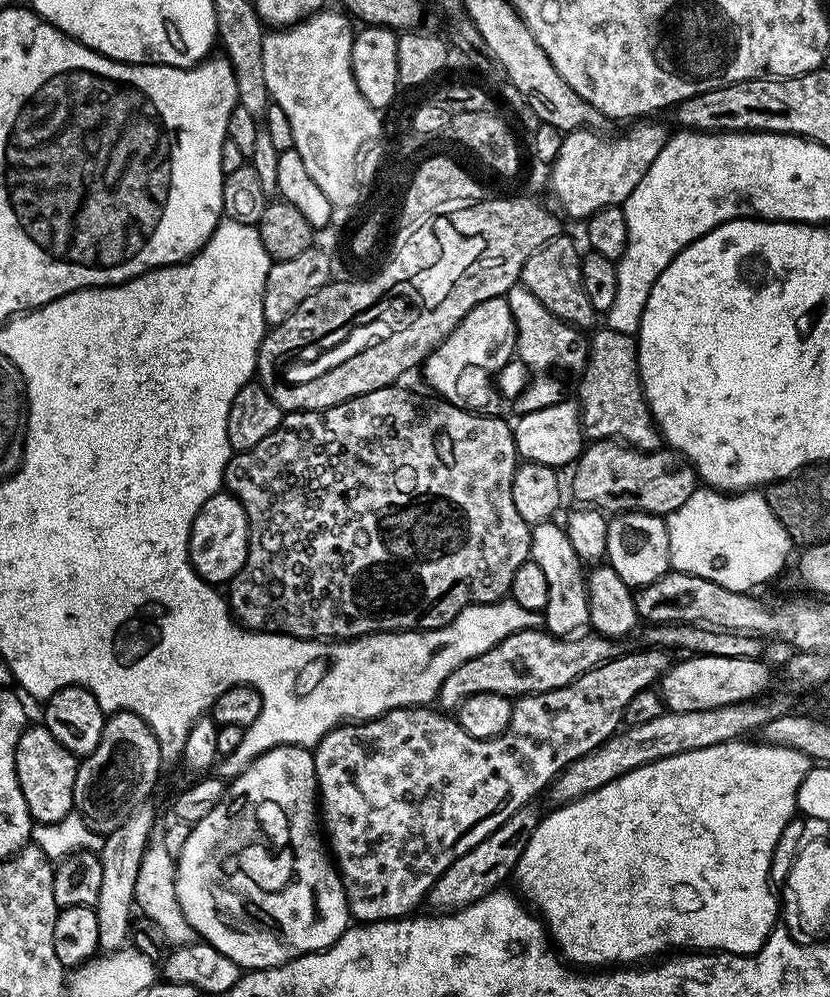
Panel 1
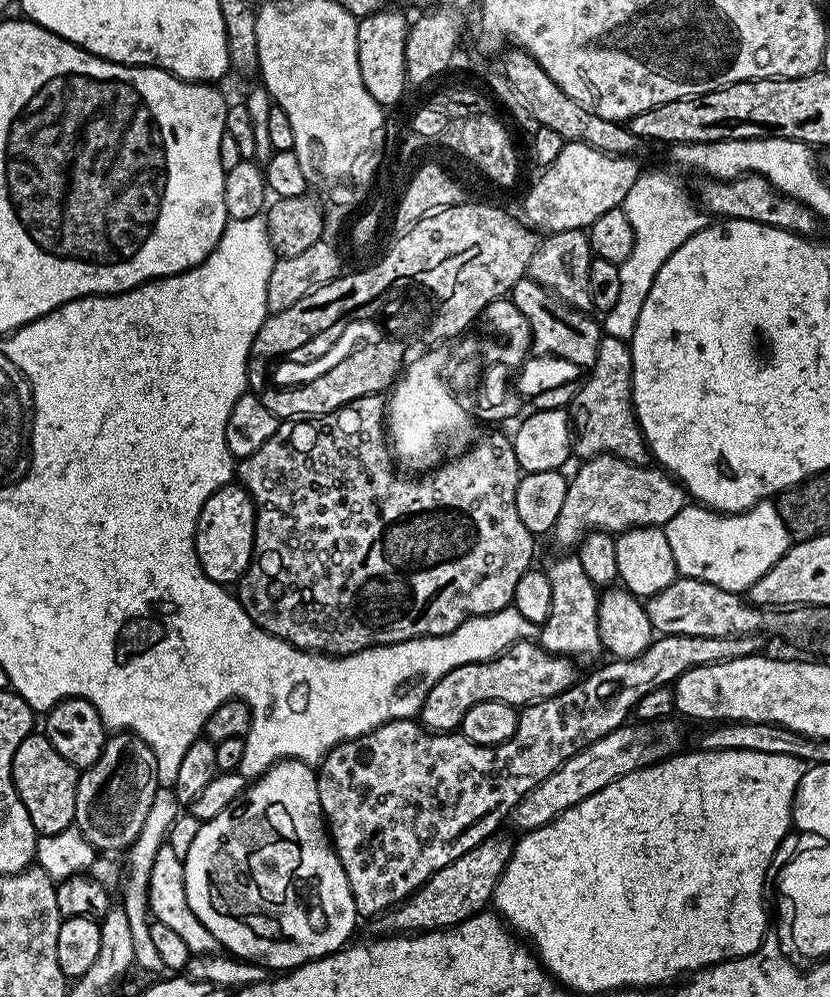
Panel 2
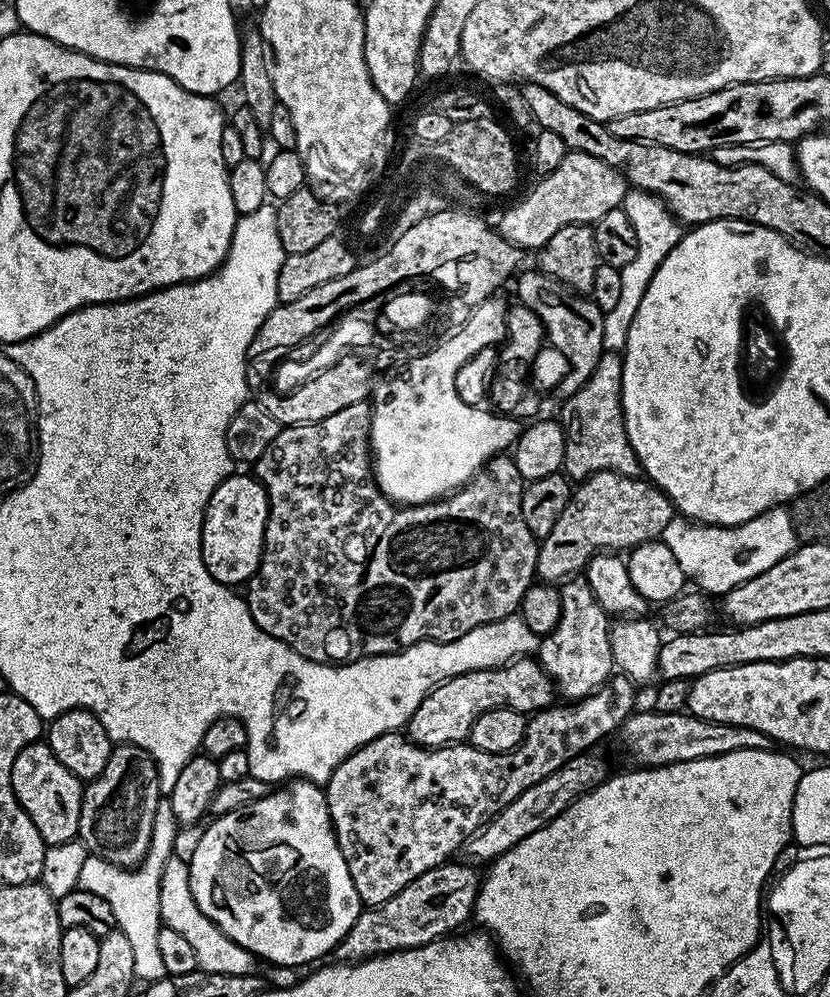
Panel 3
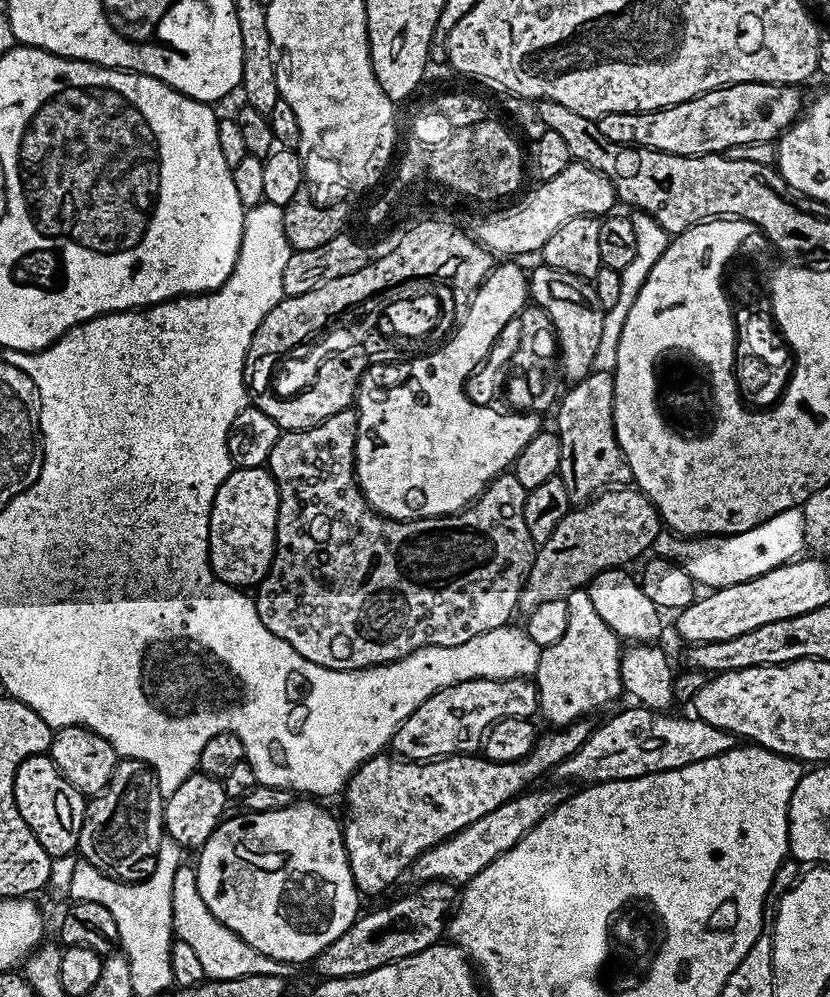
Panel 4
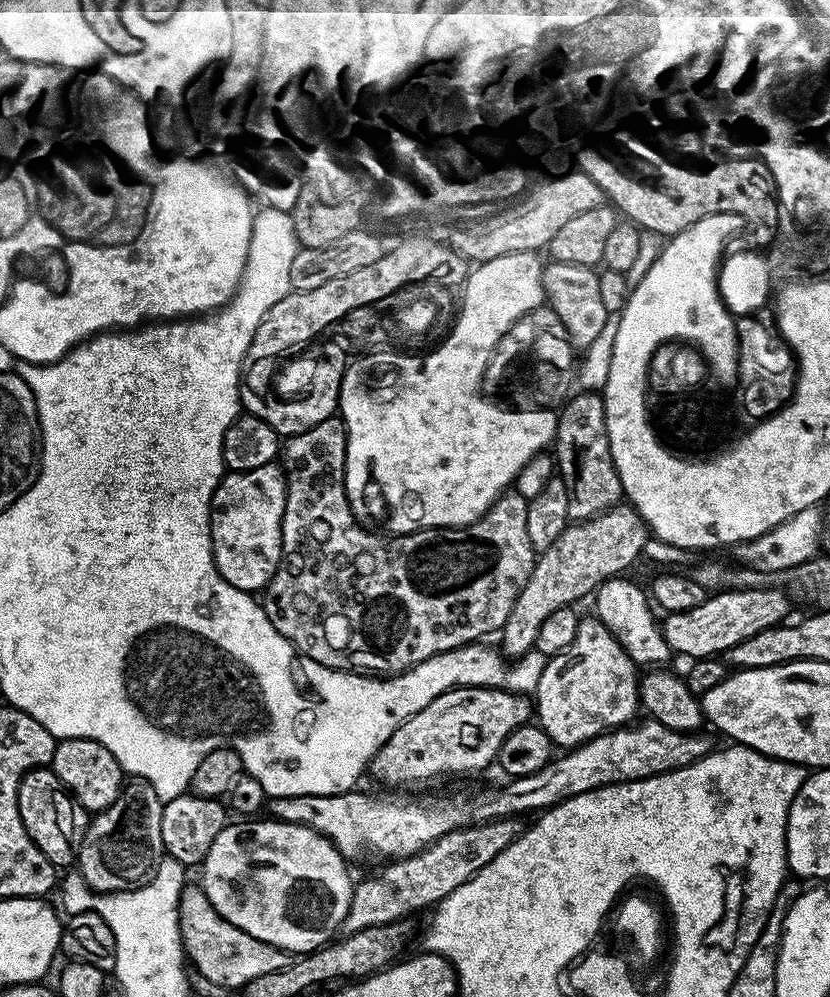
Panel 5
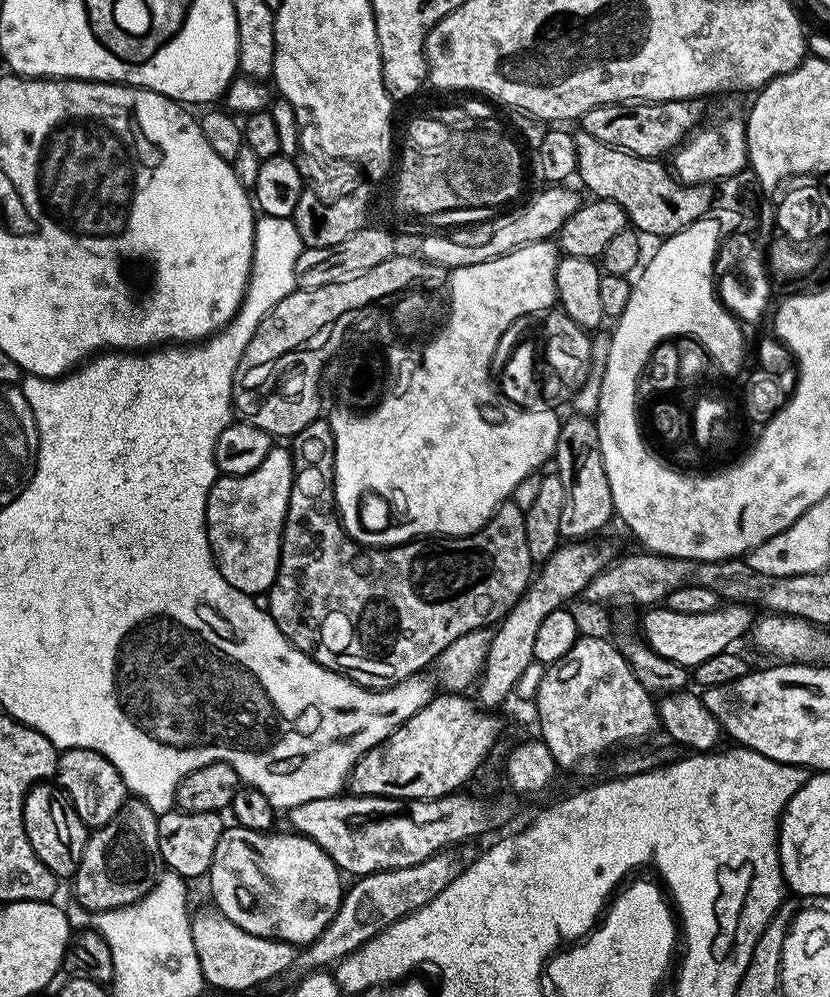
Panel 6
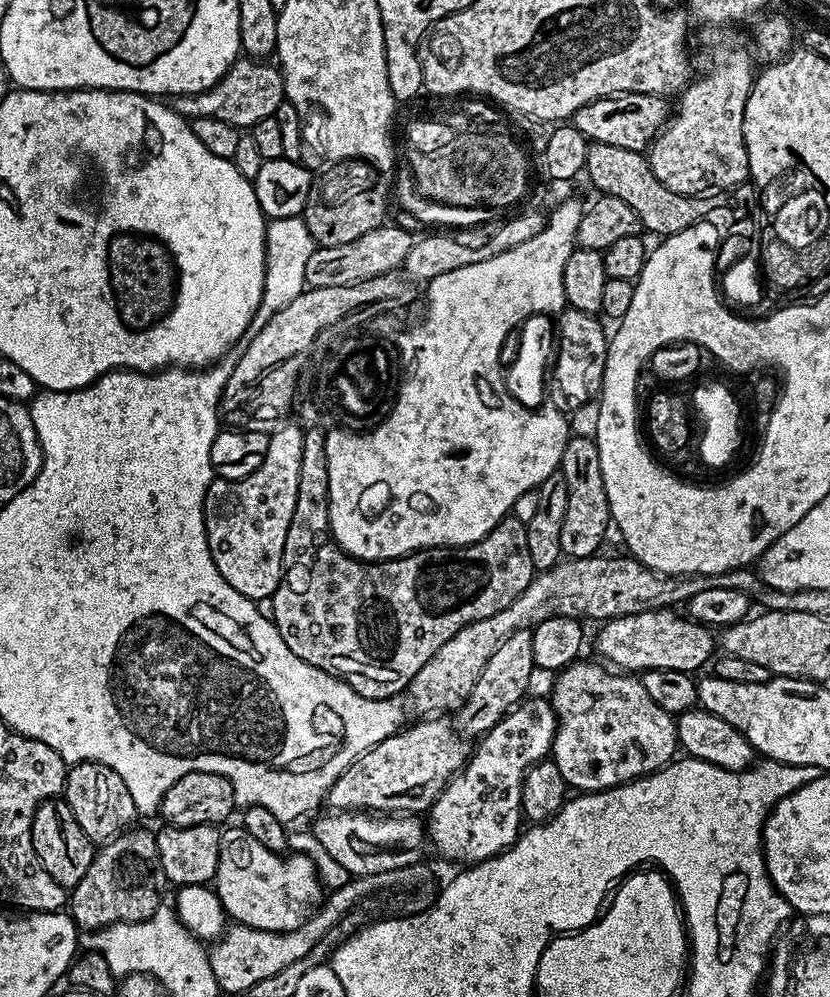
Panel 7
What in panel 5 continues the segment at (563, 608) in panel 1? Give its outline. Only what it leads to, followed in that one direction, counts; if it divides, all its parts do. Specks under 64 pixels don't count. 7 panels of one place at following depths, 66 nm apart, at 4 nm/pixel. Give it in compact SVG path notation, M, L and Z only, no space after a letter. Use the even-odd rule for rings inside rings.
M581 619L574 634L574 642L570 642L566 650L547 657L542 678L538 678L538 686L534 693L534 716L541 730L552 739L557 749L571 750L588 740L593 740L598 734L633 723L637 719L636 712L638 713L639 708L637 665L627 656L626 650L600 620Z

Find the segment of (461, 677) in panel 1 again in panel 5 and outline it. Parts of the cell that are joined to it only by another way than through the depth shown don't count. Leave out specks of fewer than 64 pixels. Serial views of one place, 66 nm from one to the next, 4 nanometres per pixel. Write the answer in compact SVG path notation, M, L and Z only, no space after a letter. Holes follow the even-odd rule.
M452 688L438 694L434 702L422 706L406 722L402 722L380 747L370 765L370 776L390 784L392 789L412 788L415 784L428 784L439 776L460 776L463 772L480 772L496 760L502 742L516 728L529 723L534 716L534 704L527 695L510 692L506 688Z

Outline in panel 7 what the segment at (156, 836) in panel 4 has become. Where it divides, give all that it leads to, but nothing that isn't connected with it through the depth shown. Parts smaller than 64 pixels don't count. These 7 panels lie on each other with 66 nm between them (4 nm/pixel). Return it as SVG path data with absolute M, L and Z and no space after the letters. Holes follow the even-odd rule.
M139 826L125 831L119 836L113 836L111 840L101 843L96 848L96 856L90 862L90 870L86 870L86 875L82 877L82 882L71 889L70 892L70 915L81 929L92 928L99 930L109 928L112 924L133 924L139 920L150 918L154 910L162 906L160 895L166 889L162 862L158 858L158 846L155 835L147 832Z

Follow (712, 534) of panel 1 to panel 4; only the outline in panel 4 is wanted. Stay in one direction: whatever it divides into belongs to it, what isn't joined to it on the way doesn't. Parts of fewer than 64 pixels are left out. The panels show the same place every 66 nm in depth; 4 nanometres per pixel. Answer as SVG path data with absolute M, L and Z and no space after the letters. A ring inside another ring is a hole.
M800 508L782 510L768 520L761 520L750 530L735 532L729 536L701 536L681 538L676 534L663 537L662 545L669 557L681 568L685 568L697 585L715 590L741 584L758 578L778 566L789 563L805 551L804 513ZM668 536L668 537L667 537Z

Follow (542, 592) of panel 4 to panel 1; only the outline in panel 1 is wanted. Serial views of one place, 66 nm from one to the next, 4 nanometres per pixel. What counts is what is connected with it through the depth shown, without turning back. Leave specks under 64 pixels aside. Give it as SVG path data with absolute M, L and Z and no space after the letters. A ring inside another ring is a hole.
M614 440L589 443L571 472L572 492L581 500L579 503L608 514L649 512L666 518L698 487L696 469L679 452L639 452Z

